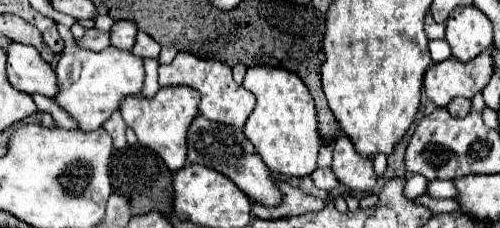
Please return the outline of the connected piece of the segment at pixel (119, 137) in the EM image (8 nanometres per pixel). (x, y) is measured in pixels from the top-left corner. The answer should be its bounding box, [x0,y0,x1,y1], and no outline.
[103,111,127,149]

